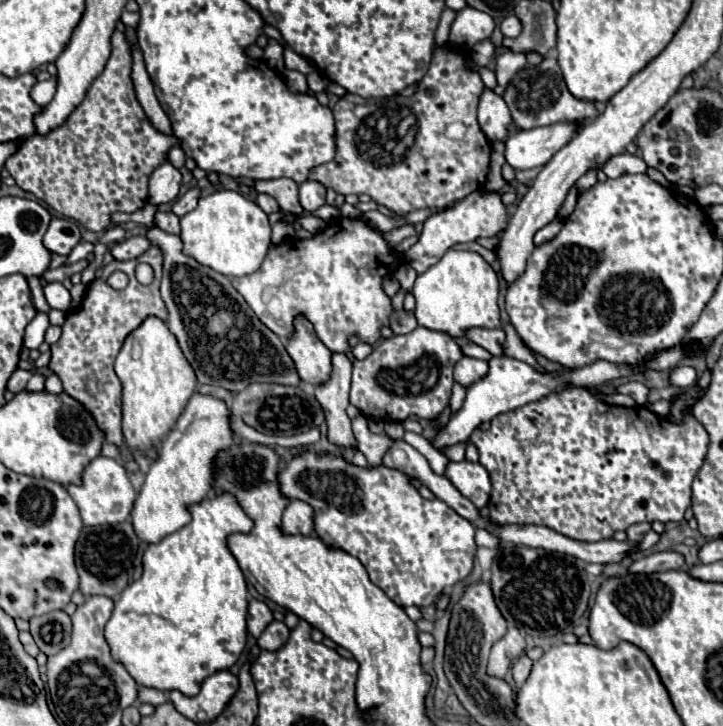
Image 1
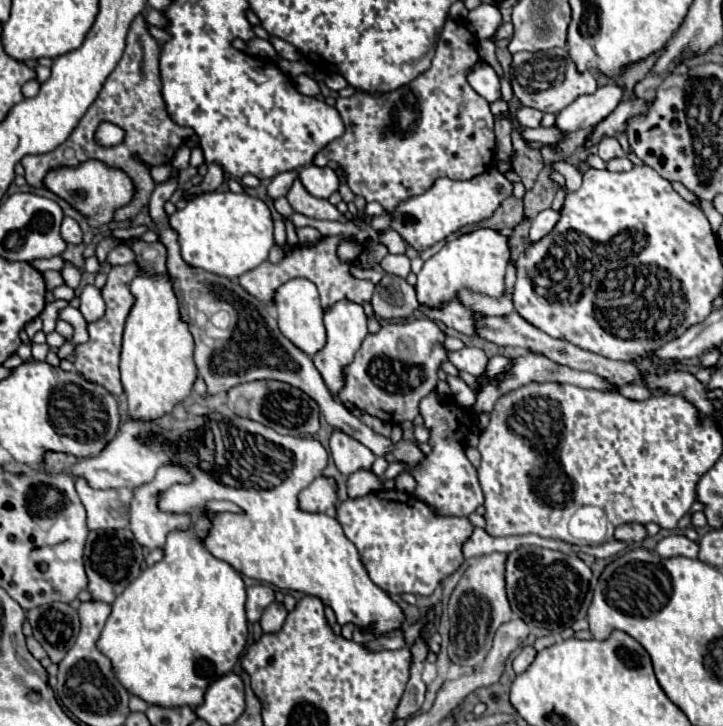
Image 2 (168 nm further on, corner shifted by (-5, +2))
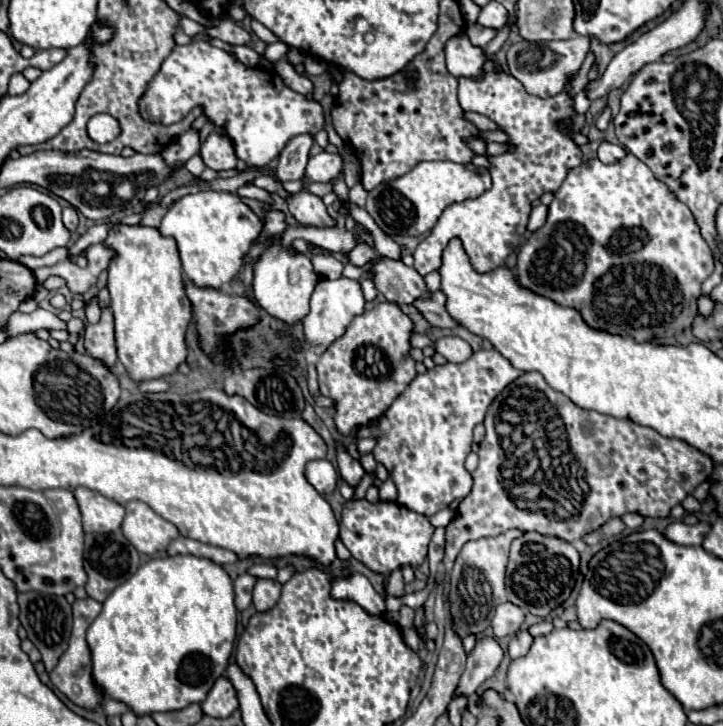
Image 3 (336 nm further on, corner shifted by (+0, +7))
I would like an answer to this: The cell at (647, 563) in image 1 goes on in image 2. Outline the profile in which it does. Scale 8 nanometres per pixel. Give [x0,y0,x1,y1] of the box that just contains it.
[654,534,698,558]

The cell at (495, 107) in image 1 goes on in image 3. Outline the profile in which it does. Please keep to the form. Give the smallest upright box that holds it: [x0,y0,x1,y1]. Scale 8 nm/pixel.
[445,31,485,77]

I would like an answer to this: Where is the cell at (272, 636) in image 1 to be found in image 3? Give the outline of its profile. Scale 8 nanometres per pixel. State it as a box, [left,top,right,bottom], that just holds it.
[253,579,281,611]

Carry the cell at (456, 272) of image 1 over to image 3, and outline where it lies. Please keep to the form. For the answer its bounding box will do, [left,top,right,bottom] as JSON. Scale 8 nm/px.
[415,57,585,275]

